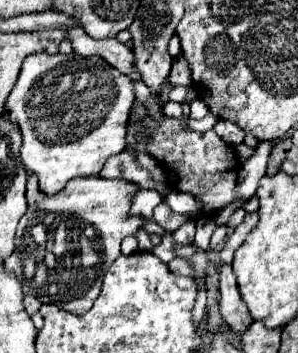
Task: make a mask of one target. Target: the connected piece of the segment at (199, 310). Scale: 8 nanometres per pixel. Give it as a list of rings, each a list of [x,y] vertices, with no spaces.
[[[204,284],[204,288],[202,288],[202,290],[199,290],[197,299],[195,301],[195,306],[193,309],[193,320],[196,325],[200,324],[205,314],[207,303],[206,290],[207,290],[206,284]]]

